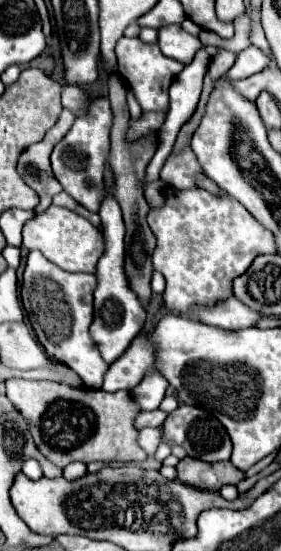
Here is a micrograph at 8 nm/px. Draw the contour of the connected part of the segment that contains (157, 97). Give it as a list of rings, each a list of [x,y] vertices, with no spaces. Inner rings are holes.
[[[122,37],[116,43],[116,57],[118,57],[118,73],[130,85],[136,100],[143,111],[168,111],[168,87],[184,68],[182,63],[164,57],[160,47],[154,43],[144,43],[140,39]]]

